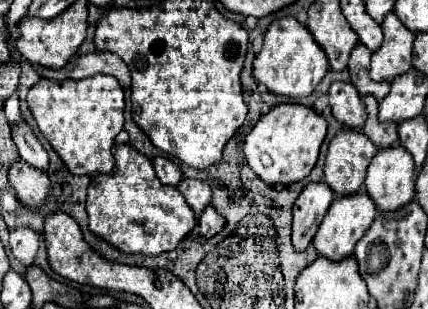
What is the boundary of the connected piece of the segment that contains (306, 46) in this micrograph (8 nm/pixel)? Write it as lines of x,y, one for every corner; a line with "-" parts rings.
293,17
277,19
271,23
271,27
265,33
263,51
253,61
255,81
265,85
267,91
287,97
311,95
327,71
329,71
329,63
325,59
325,53
321,51
321,47
317,47
309,31

